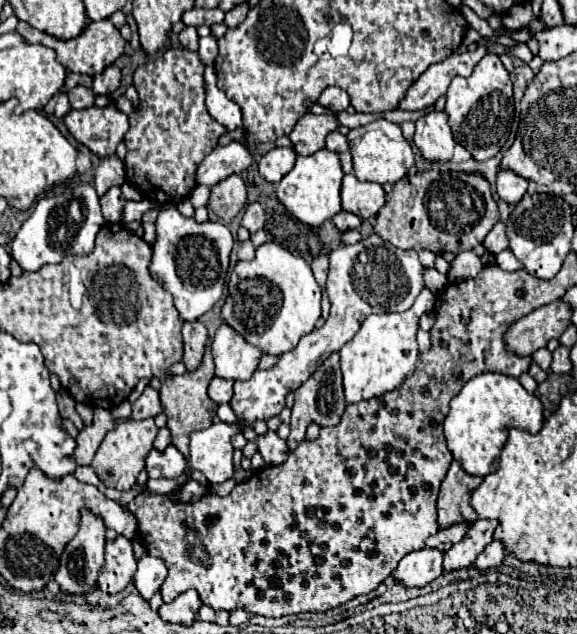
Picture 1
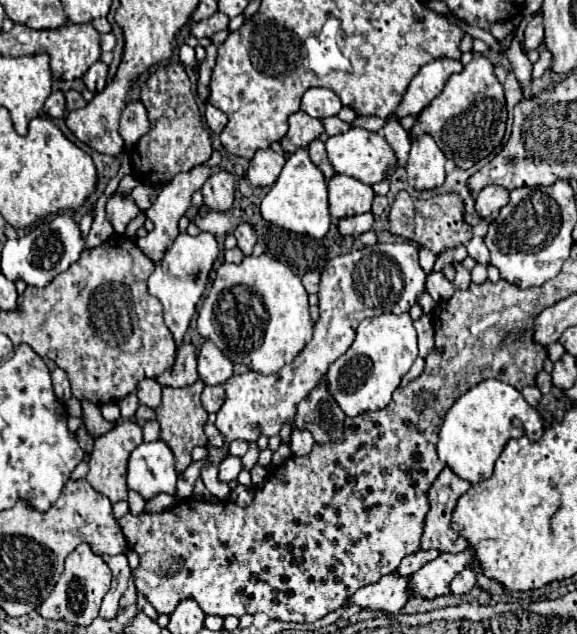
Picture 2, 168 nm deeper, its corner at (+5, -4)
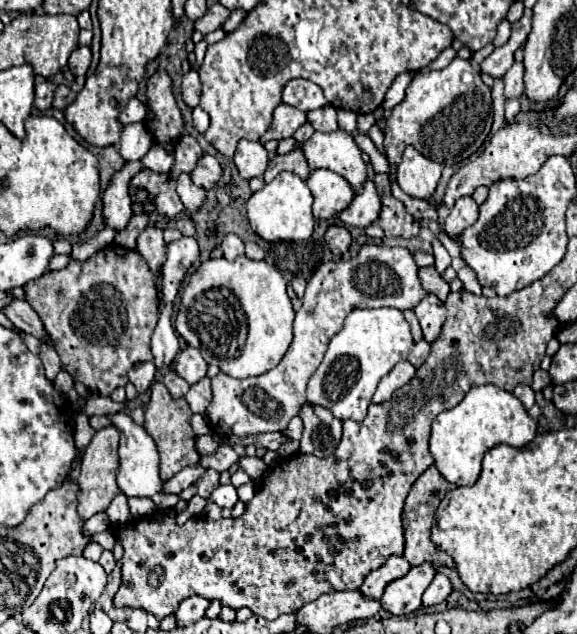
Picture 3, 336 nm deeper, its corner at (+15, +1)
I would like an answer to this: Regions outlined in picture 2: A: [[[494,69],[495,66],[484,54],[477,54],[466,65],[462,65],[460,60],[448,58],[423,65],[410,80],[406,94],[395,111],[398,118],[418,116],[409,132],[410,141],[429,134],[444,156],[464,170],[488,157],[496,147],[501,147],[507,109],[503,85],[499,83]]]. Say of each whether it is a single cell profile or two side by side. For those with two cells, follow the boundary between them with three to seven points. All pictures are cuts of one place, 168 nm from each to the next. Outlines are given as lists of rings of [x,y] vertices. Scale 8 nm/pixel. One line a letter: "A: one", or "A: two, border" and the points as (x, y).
A: two, border (463, 65), (459, 72), (454, 72), (445, 81), (440, 92), (416, 115)

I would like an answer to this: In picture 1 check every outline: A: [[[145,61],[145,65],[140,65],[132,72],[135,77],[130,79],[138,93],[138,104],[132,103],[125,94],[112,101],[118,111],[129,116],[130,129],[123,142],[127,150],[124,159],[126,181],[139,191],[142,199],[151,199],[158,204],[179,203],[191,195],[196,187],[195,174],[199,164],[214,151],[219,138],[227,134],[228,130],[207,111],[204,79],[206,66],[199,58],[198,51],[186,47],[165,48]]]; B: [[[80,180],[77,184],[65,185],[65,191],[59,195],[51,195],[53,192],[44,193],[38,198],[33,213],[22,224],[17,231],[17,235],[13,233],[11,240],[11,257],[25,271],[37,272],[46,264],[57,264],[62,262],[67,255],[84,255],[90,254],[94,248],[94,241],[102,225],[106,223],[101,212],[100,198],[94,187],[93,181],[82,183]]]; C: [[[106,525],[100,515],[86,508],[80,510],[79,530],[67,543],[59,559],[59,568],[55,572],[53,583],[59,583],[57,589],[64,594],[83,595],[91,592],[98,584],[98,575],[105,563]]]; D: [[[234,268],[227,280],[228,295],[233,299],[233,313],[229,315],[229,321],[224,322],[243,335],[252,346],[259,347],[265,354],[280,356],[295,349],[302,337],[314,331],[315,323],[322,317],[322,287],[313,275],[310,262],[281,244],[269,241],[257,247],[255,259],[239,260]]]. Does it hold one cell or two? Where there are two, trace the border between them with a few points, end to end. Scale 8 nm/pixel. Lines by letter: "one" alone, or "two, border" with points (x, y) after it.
A: one
B: one
C: one
D: one

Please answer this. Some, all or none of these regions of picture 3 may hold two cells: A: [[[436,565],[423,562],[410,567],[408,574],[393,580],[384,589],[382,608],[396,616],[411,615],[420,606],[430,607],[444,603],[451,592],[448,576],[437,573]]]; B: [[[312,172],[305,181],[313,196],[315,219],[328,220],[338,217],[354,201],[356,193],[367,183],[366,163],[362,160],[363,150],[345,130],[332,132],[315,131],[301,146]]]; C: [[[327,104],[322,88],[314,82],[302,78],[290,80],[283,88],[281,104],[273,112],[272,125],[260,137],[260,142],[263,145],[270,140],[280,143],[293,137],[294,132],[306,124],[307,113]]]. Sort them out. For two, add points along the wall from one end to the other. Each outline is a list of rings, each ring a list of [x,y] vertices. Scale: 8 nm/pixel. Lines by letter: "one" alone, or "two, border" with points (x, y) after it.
A: two, border (437, 573), (421, 595), (421, 603), (423, 605)
B: two, border (312, 171), (315, 168), (325, 168), (339, 173), (357, 192)
C: two, border (281, 103), (293, 105), (306, 113)

